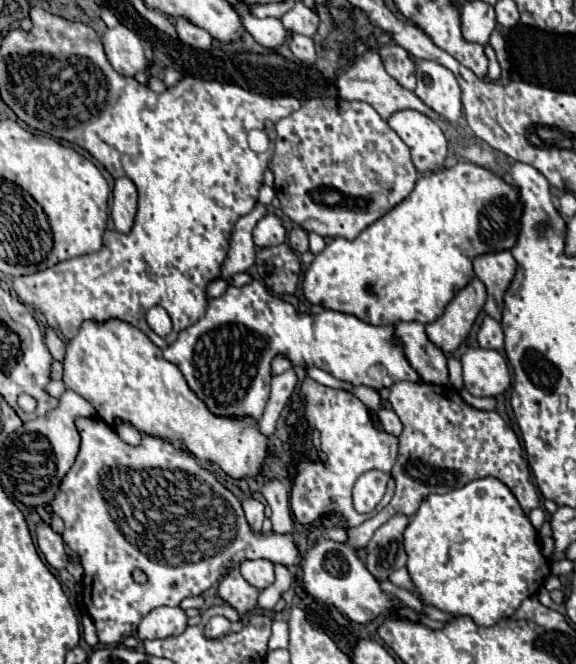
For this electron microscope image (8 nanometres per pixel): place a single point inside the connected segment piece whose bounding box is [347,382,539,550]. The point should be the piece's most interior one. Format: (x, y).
(445, 444)

